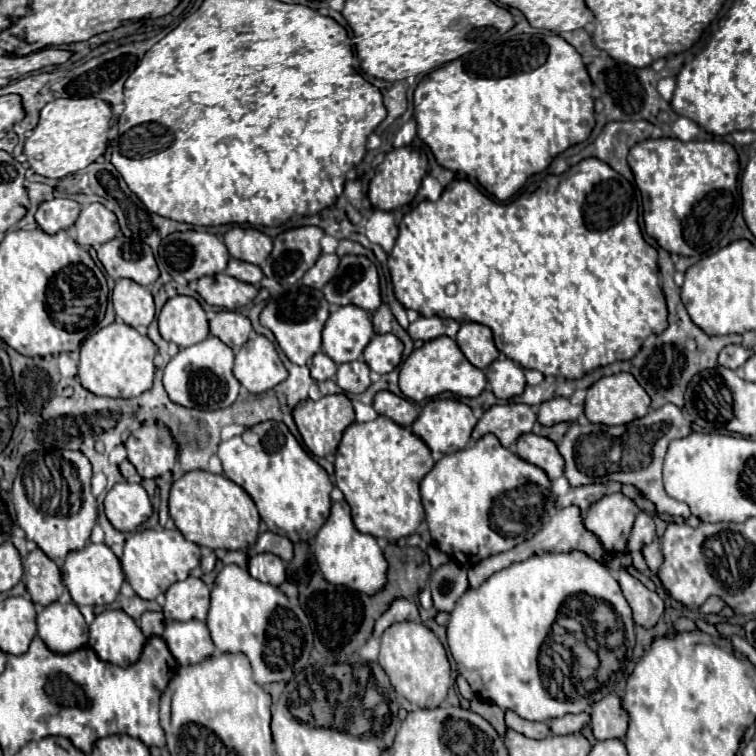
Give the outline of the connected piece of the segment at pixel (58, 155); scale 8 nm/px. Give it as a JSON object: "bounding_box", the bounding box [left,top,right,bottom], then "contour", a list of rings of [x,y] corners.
{"bounding_box":[25,97,111,179],"contour":[[[97,97],[55,99],[47,103],[41,111],[37,127],[25,139],[25,155],[29,167],[43,177],[55,179],[85,169],[107,149],[109,121],[111,105]]]}

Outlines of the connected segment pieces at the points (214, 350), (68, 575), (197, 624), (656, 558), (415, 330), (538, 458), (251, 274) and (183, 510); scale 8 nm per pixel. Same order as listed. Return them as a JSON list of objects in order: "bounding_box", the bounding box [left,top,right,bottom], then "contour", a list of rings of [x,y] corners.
[{"bounding_box":[163,335,241,409],"contour":[[[209,335],[201,343],[179,349],[163,371],[163,385],[171,401],[193,409],[223,409],[229,407],[237,395],[241,383],[233,375],[233,349],[221,343],[215,335]]]},{"bounding_box":[61,543,125,607],"contour":[[[89,543],[81,551],[71,551],[61,567],[61,575],[75,605],[97,605],[97,607],[109,605],[115,601],[115,597],[119,595],[121,583],[125,581],[119,559],[105,543],[99,543],[99,545]]]},{"bounding_box":[163,619,217,665],"contour":[[[191,619],[185,623],[183,621],[169,623],[165,627],[163,639],[167,641],[179,665],[199,663],[217,651],[213,647],[205,621],[197,621],[197,619]]]},{"bounding_box":[641,537,663,575],"contour":[[[655,537],[655,541],[649,543],[641,553],[643,553],[645,563],[647,563],[647,567],[651,569],[651,573],[657,575],[661,563],[663,563],[663,553],[661,553],[661,545],[659,545],[659,537]]]},{"bounding_box":[407,317,459,341],"contour":[[[419,317],[417,321],[413,321],[407,329],[407,333],[411,335],[411,339],[423,339],[423,341],[431,341],[435,337],[447,335],[447,337],[455,337],[459,331],[459,323],[453,319],[439,319],[439,317]]]},{"bounding_box":[513,433,563,479],"contour":[[[535,433],[521,435],[513,449],[521,459],[545,469],[549,479],[557,479],[563,475],[563,457],[551,439]]]},{"bounding_box":[225,259,263,285],"contour":[[[229,259],[229,265],[225,269],[227,275],[239,279],[239,281],[245,281],[245,283],[253,283],[253,285],[259,285],[259,281],[263,279],[263,271],[253,265],[253,263],[245,263],[241,259]]]},{"bounding_box":[169,471,259,549],"contour":[[[189,471],[171,485],[169,513],[185,539],[209,549],[249,549],[255,545],[259,535],[259,513],[249,493],[225,475],[213,475],[209,471]]]}]

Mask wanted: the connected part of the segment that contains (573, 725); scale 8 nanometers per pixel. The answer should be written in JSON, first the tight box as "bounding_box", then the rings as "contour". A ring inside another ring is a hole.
{"bounding_box":[549,713,589,735],"contour":[[[577,713],[577,715],[563,715],[561,719],[551,719],[549,727],[553,735],[569,735],[579,733],[585,725],[589,725],[589,713]]]}

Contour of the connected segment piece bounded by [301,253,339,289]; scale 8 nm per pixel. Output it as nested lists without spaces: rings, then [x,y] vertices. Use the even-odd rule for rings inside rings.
[[[323,253],[317,263],[303,275],[303,283],[307,287],[313,287],[313,289],[323,289],[325,283],[329,283],[329,279],[333,279],[335,271],[337,271],[337,265],[339,265],[339,257],[337,255],[327,255]]]

